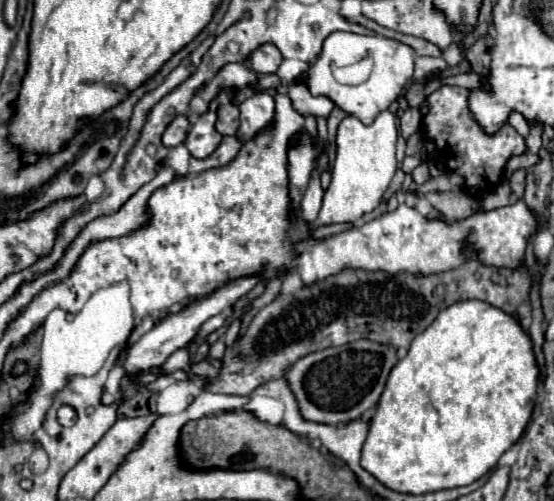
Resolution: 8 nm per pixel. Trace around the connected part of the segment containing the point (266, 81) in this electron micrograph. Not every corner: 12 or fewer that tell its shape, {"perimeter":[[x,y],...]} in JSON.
{"perimeter":[[277,73],[257,77],[253,89],[275,89],[281,83]]}

